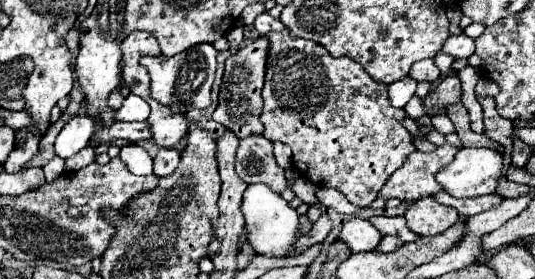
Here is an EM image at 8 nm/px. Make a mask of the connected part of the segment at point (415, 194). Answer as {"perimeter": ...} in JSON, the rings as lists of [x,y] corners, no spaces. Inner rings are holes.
{"perimeter":[[[442,144],[430,154],[414,150],[406,158],[406,162],[388,178],[378,196],[412,202],[440,192],[442,186],[436,184],[436,172],[442,166],[448,166],[454,160],[456,152],[458,148],[452,144]]]}

